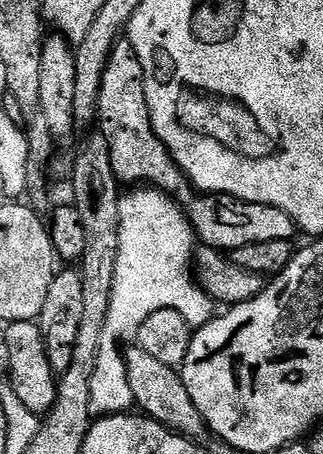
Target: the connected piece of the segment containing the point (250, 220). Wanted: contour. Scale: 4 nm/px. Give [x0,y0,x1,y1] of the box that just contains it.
[96,38,298,254]

